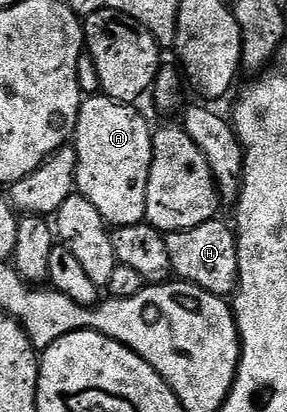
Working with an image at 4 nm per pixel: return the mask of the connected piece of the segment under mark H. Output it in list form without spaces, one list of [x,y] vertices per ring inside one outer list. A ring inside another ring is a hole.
[[[206,221],[180,233],[168,233],[166,238],[174,276],[180,281],[188,281],[213,295],[227,299],[234,294],[235,286],[239,283],[239,268],[232,226],[222,225],[221,221]]]

